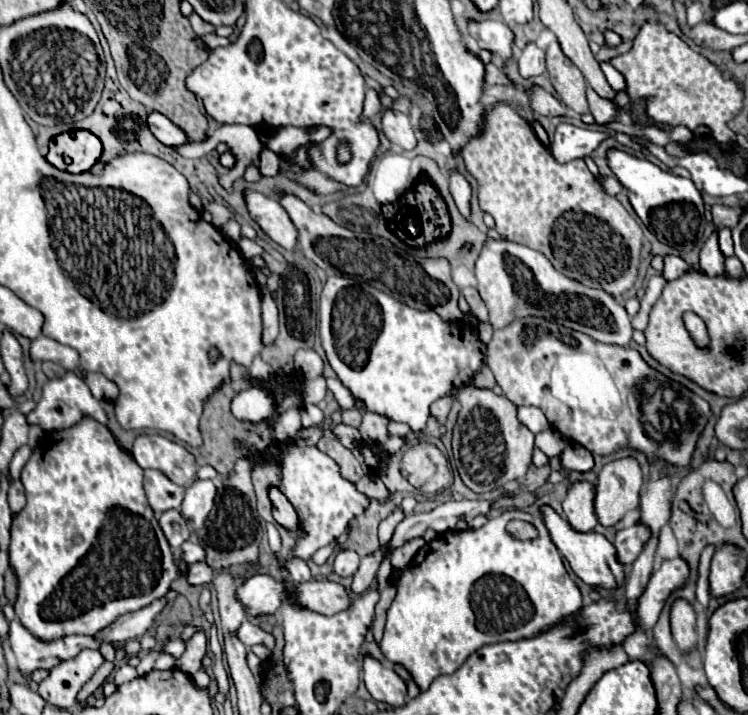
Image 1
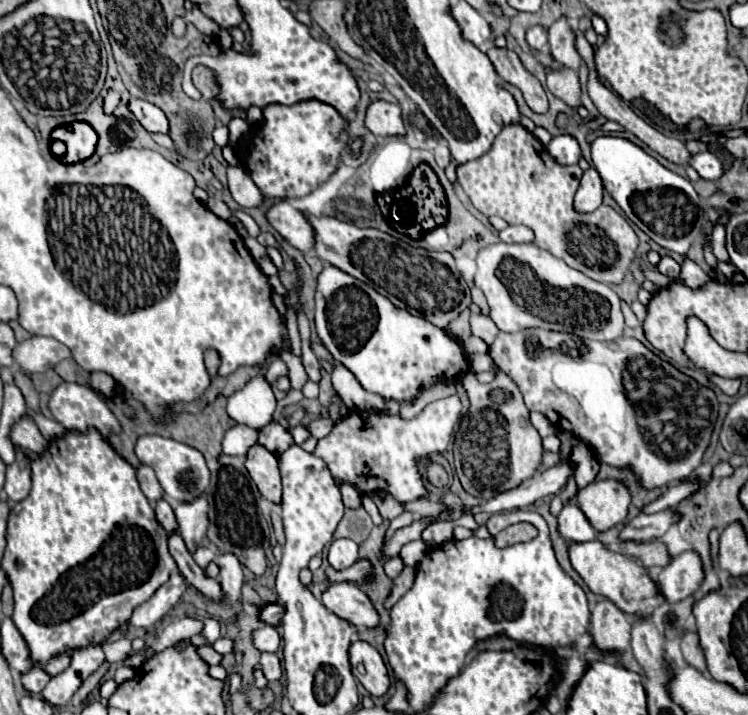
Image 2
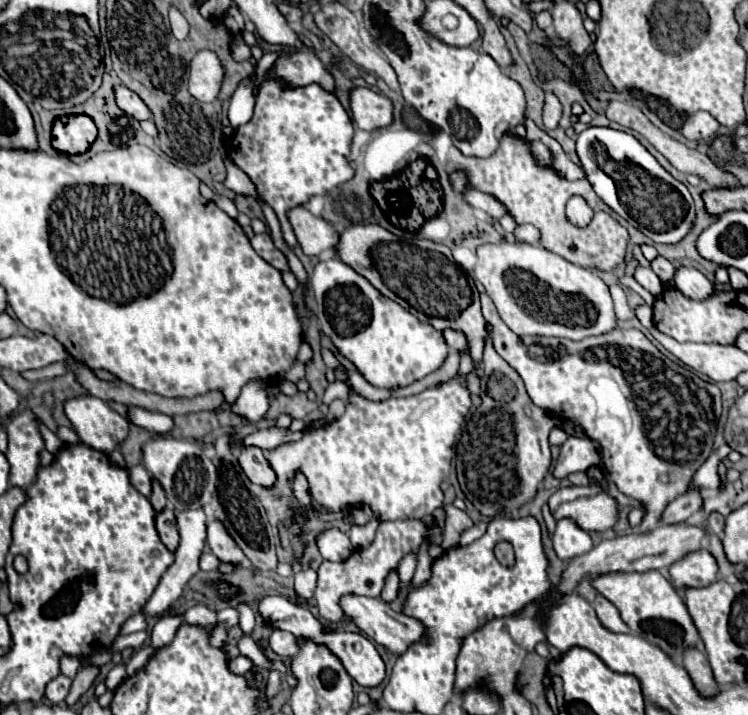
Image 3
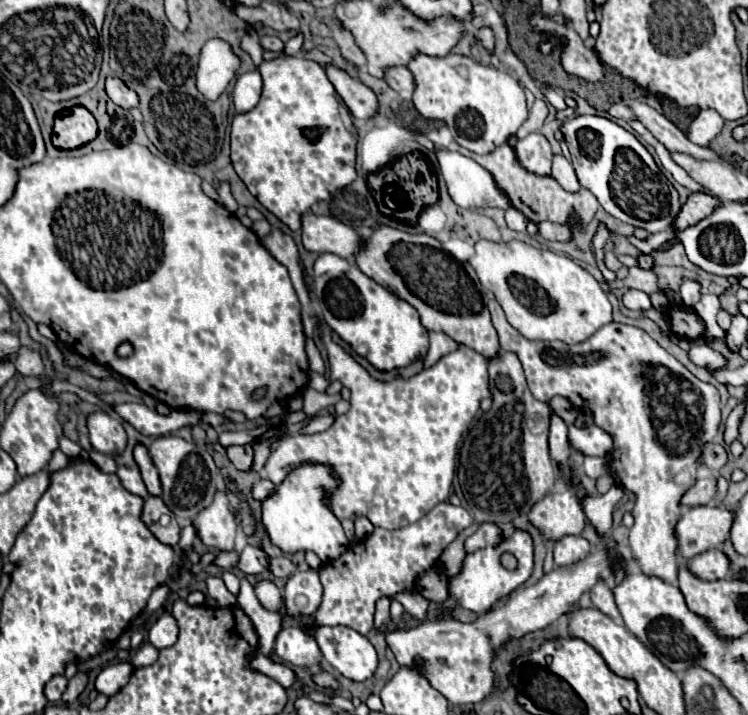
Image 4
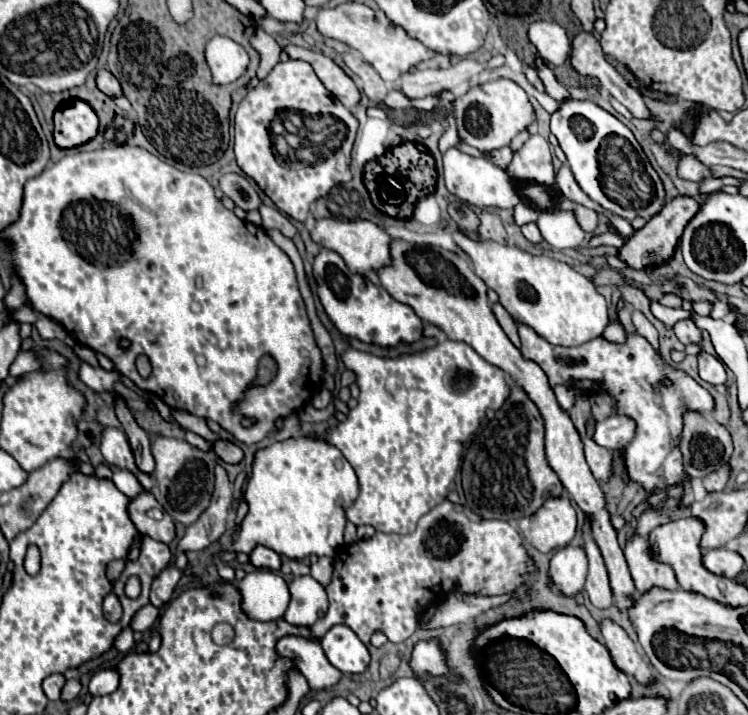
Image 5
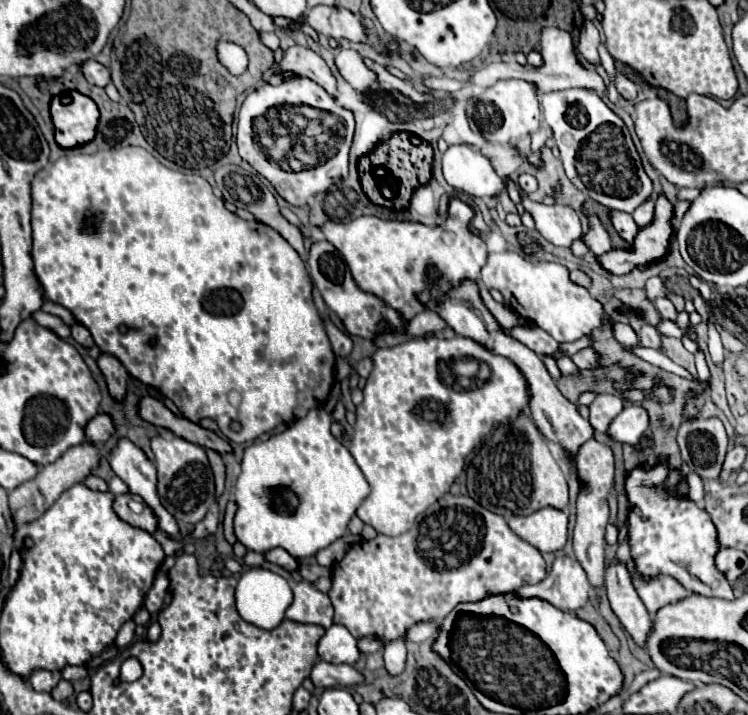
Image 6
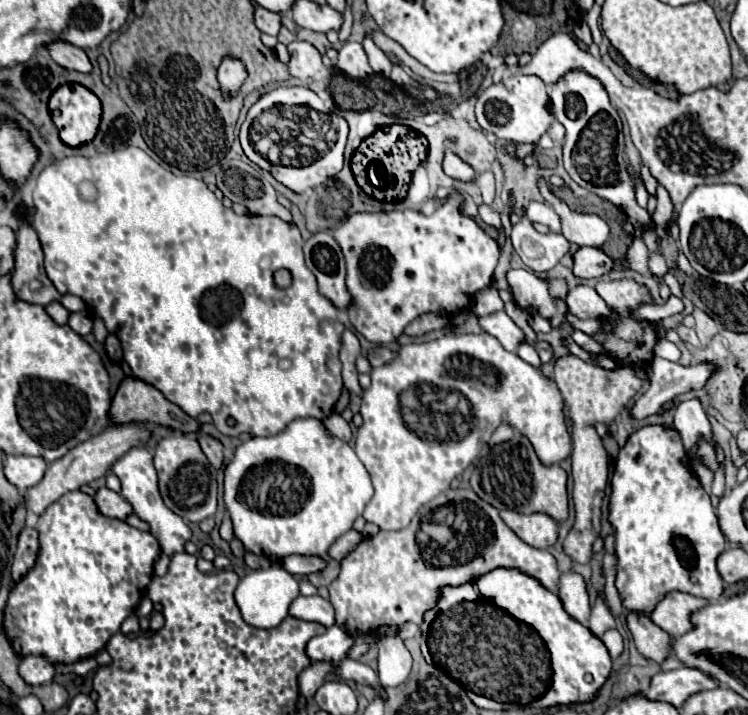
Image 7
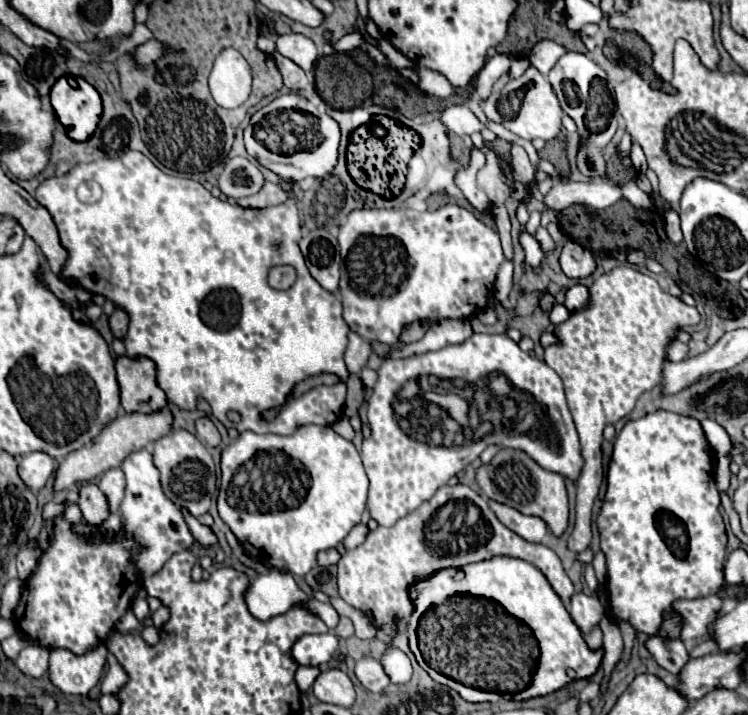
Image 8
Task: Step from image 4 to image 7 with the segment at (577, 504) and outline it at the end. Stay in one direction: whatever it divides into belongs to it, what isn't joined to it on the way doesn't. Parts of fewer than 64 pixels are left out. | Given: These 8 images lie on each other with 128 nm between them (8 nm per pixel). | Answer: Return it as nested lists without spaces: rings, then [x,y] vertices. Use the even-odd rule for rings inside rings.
[[[502,510],[500,516],[520,540],[524,540],[526,544],[534,548],[544,550],[544,548],[550,548],[558,540],[558,522],[544,512],[524,516],[512,510]]]

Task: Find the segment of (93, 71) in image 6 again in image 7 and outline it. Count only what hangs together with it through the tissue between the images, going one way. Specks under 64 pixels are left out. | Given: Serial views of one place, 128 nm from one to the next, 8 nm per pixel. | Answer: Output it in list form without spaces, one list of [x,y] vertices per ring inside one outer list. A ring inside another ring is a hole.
[[[56,42],[56,44],[48,46],[48,52],[66,70],[76,70],[76,72],[82,72],[82,74],[92,72],[92,62],[82,48],[76,48],[72,44]]]

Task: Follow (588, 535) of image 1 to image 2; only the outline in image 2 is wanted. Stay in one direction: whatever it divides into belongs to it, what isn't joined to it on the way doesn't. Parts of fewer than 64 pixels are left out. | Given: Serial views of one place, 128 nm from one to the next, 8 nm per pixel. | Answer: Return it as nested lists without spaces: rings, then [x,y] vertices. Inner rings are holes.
[[[600,540],[570,542],[568,544],[568,556],[570,556],[570,562],[572,562],[574,570],[582,576],[586,586],[594,594],[602,594],[608,600],[612,600],[626,614],[648,616],[648,614],[652,614],[652,610],[656,606],[660,606],[664,602],[656,584],[650,580],[650,576],[646,574],[646,570],[642,566],[638,566],[626,554],[606,548]]]

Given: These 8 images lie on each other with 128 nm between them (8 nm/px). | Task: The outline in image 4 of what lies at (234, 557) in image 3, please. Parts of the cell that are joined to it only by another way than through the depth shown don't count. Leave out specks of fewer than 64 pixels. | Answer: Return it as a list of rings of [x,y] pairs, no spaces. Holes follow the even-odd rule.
[[[218,492],[216,500],[208,508],[204,508],[204,512],[200,512],[200,516],[196,516],[192,524],[196,524],[196,532],[206,546],[224,552],[234,550],[236,522],[230,512],[226,492]]]

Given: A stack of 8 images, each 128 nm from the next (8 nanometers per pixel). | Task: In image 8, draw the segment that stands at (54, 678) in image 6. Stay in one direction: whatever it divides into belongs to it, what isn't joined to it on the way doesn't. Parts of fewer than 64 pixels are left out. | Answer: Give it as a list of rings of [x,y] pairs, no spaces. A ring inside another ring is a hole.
[[[28,644],[20,654],[18,658],[14,660],[16,668],[28,676],[28,678],[40,678],[48,672],[48,656],[50,656],[50,650],[48,648],[40,648],[36,644]]]

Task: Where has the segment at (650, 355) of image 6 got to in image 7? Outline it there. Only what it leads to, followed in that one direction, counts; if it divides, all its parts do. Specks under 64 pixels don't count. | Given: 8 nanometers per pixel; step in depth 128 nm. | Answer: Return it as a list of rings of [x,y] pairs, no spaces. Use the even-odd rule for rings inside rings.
[[[580,330],[572,332],[572,339],[590,354],[598,354],[602,351],[602,346],[599,343]]]

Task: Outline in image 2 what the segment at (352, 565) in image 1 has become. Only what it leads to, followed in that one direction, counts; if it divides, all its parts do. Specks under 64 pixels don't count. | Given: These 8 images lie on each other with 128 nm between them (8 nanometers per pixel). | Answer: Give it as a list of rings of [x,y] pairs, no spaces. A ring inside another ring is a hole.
[[[346,538],[334,540],[328,552],[328,562],[334,570],[344,570],[358,560],[358,544]]]

